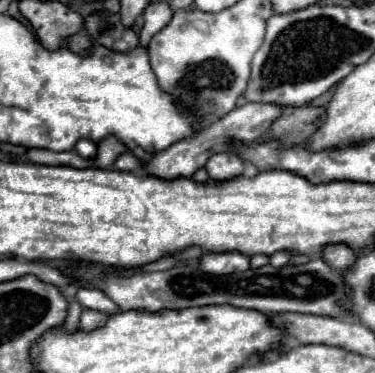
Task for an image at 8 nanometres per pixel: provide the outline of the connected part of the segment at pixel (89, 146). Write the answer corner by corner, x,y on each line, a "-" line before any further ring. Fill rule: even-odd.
81,139
81,141
75,145
75,149
77,149
77,153
79,153
81,157
85,157
85,159
91,159
91,157
95,157
97,145
95,145
93,141
89,141
89,139

